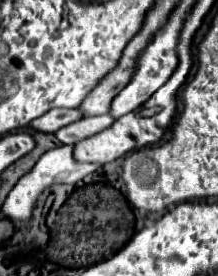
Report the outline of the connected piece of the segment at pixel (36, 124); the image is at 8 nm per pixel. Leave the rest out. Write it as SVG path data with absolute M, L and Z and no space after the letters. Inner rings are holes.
M57 108L57 110L49 110L41 118L35 118L29 124L29 128L37 130L37 132L55 132L61 126L67 126L67 124L79 120L79 118L81 118L81 112L79 110L63 110L63 108Z

